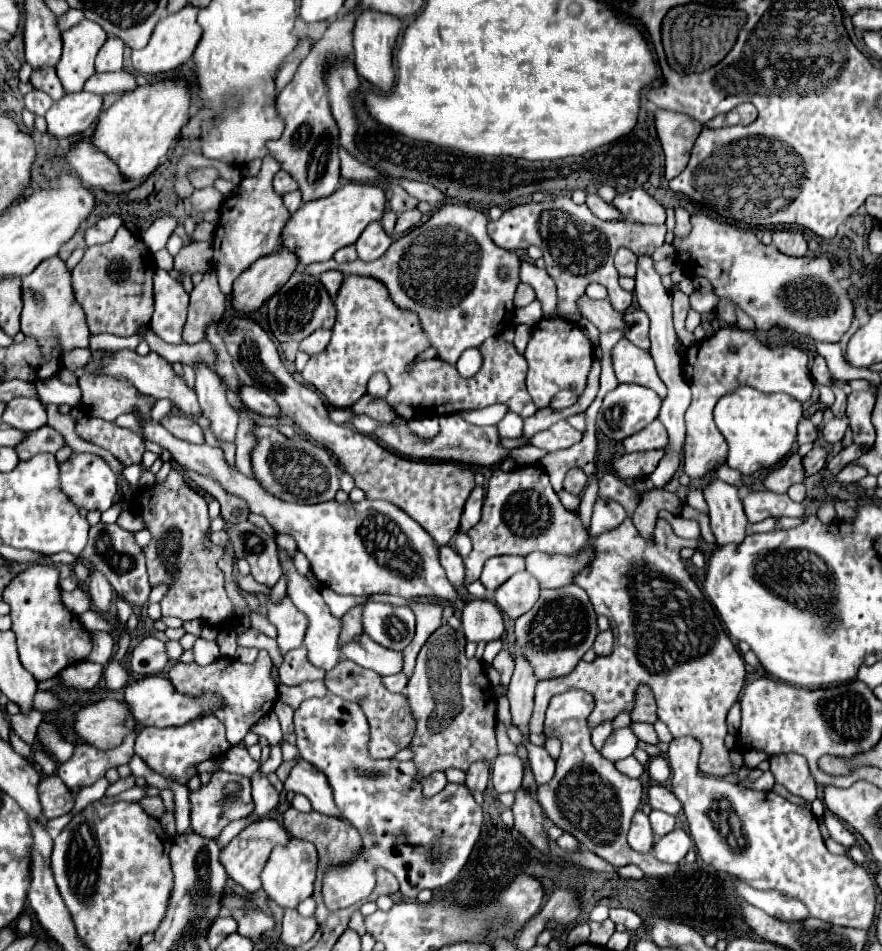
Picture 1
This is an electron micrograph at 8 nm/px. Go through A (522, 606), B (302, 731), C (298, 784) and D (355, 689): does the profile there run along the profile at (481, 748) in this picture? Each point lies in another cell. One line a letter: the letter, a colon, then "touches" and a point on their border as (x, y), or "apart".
A: apart
B: touches (417, 769)
C: apart
D: touches (413, 716)

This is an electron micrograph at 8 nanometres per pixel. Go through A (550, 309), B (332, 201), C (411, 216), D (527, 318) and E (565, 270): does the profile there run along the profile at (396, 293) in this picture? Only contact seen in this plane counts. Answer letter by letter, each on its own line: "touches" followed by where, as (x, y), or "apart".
A: touches (519, 271)
B: touches (318, 261)
C: touches (409, 229)
D: touches (513, 316)
E: touches (496, 243)

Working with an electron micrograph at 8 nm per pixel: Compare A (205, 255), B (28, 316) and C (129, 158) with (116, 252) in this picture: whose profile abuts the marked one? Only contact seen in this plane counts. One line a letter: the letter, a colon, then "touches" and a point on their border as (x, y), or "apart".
A: apart
B: touches (79, 303)
C: apart

